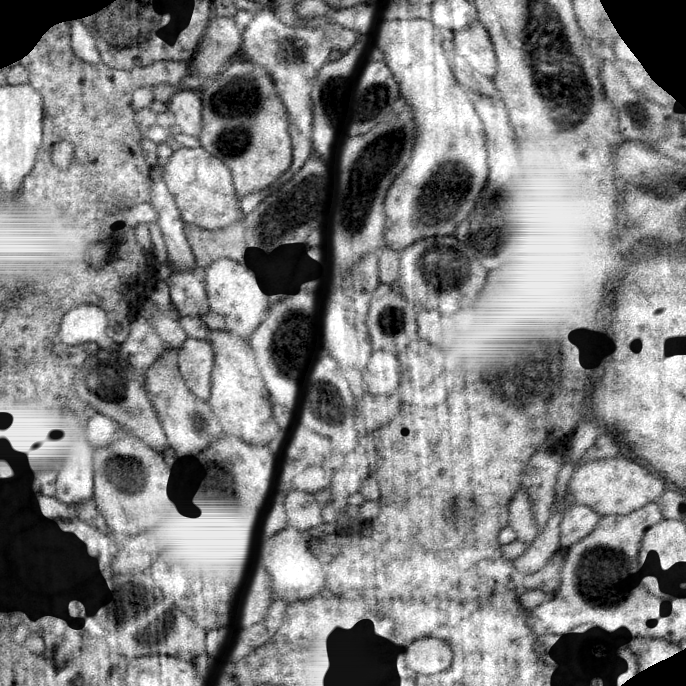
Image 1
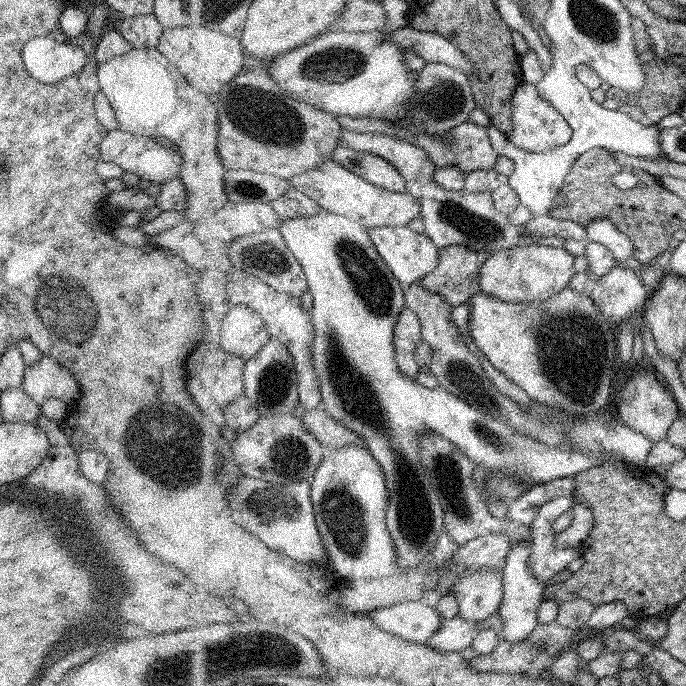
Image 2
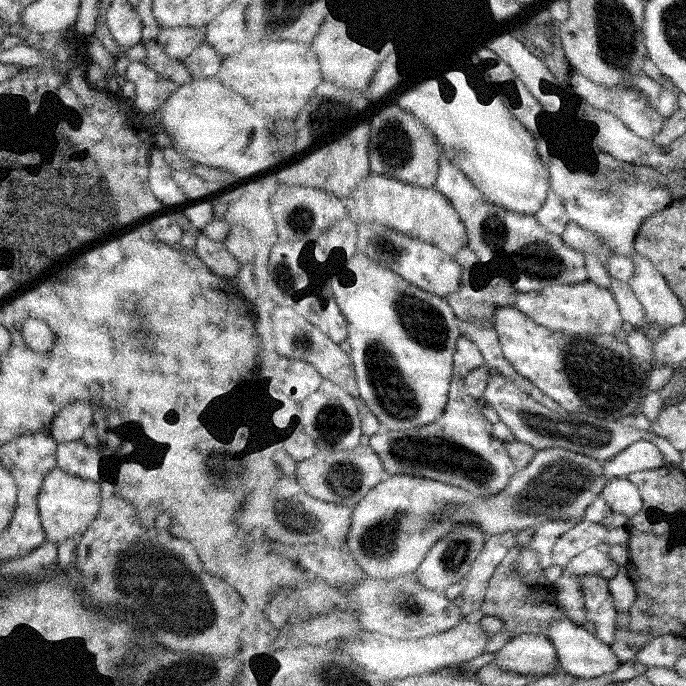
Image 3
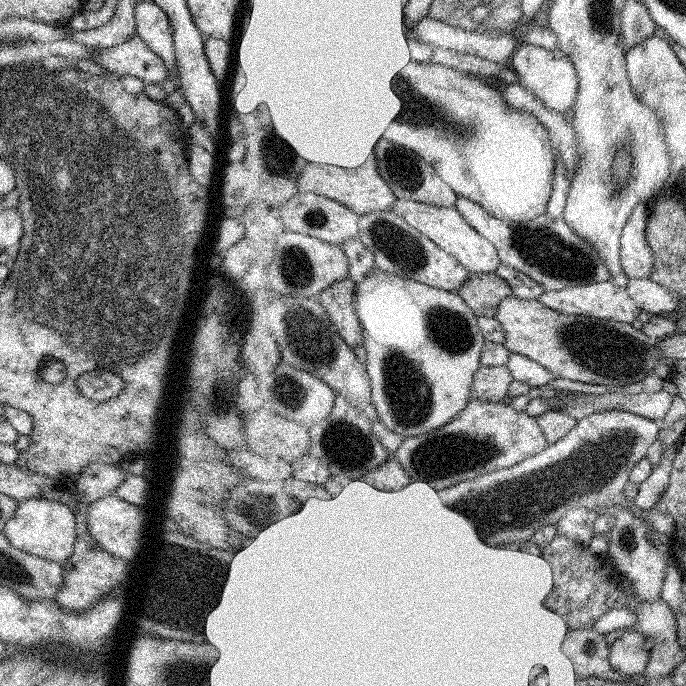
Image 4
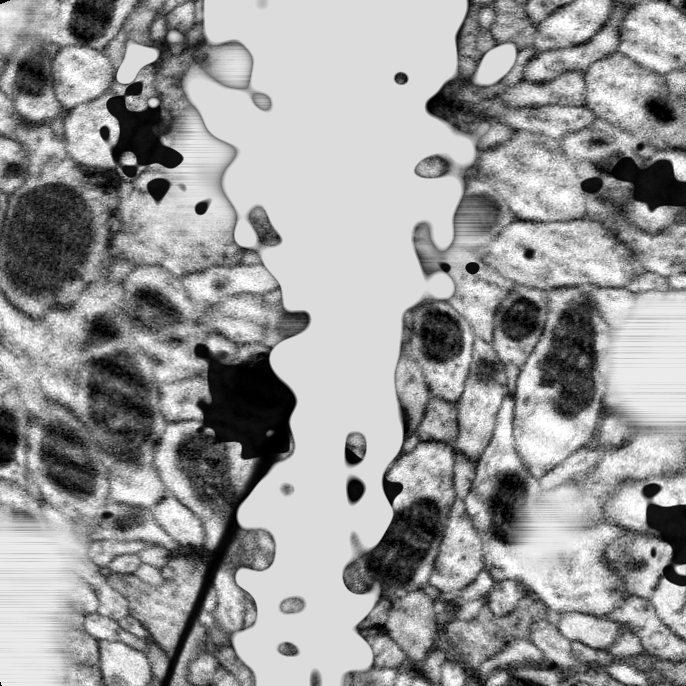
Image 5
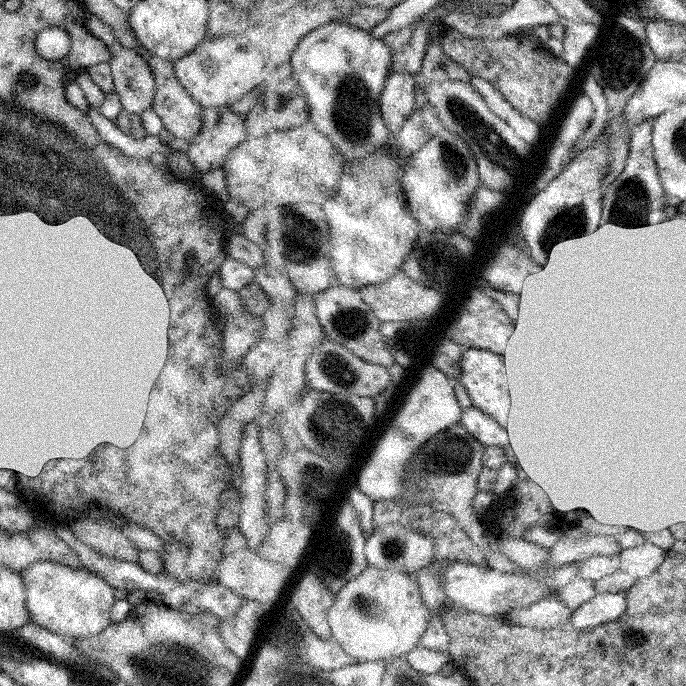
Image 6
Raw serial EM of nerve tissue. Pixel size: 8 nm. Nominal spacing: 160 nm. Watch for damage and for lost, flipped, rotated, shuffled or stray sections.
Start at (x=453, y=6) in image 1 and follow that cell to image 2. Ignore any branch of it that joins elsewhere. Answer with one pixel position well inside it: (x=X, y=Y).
(x=456, y=635)

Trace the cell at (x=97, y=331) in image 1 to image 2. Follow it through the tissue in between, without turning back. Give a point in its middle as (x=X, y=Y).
(x=593, y=27)

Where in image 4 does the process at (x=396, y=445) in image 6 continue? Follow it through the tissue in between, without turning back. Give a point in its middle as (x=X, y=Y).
(x=425, y=341)

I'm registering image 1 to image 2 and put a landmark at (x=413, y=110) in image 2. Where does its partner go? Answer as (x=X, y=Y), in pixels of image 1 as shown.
(x=122, y=386)

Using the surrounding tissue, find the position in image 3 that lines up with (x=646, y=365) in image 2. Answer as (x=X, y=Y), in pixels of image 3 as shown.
(x=680, y=391)

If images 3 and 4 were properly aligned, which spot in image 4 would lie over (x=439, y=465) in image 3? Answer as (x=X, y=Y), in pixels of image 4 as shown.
(x=467, y=464)

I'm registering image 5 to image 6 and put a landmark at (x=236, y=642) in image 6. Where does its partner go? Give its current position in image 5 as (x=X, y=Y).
(x=92, y=279)

